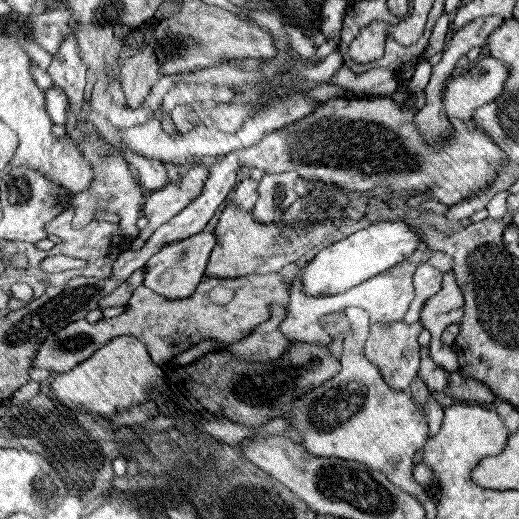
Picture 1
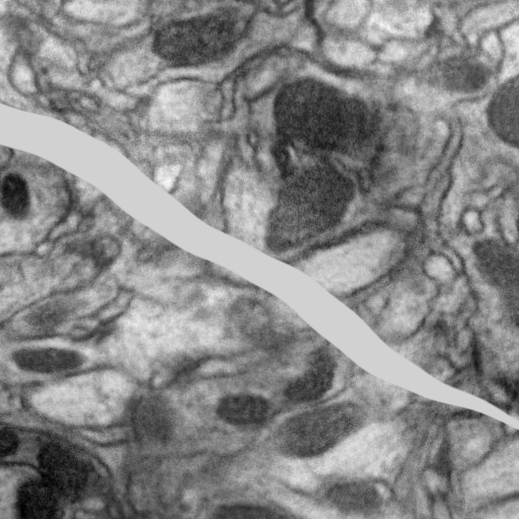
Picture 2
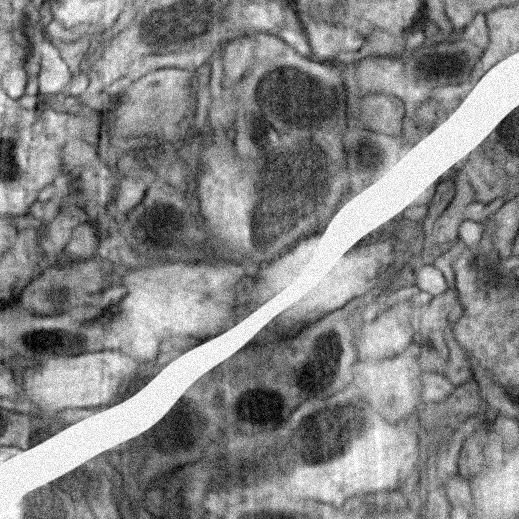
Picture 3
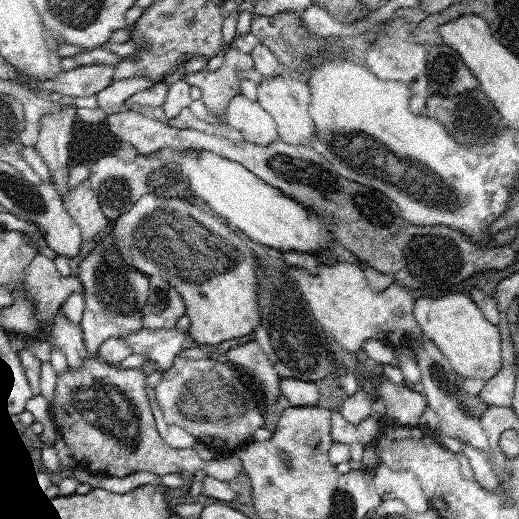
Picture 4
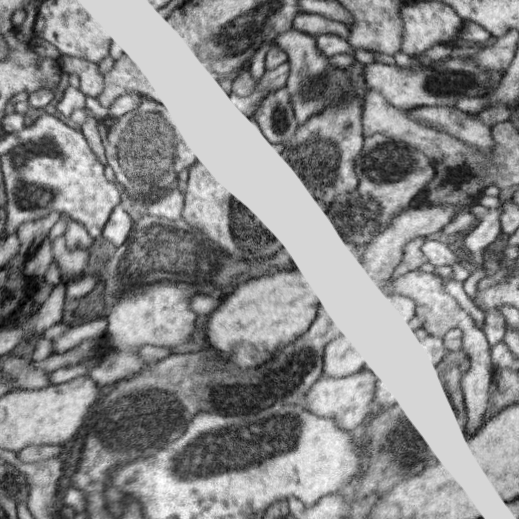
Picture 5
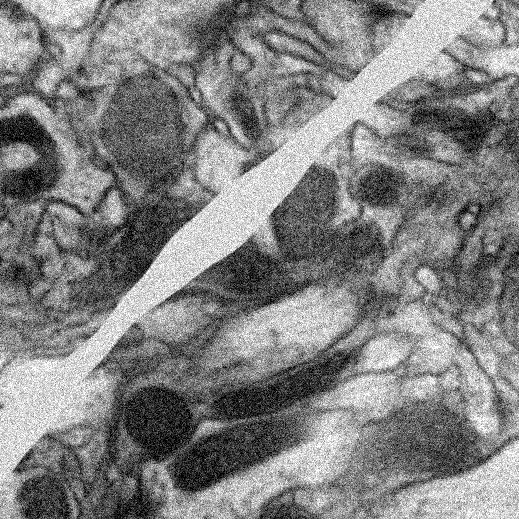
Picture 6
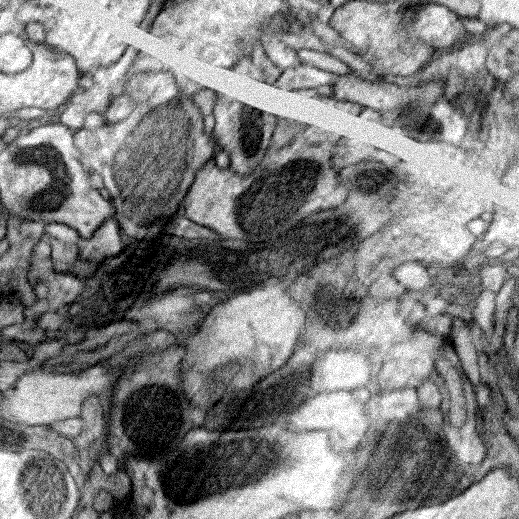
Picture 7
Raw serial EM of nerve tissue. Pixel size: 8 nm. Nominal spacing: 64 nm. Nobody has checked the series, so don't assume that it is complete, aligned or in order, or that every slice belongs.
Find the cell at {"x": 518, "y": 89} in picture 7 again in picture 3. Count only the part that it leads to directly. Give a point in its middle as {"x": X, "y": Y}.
{"x": 427, "y": 114}

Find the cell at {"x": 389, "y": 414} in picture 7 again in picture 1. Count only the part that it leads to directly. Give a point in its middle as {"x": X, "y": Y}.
{"x": 434, "y": 376}

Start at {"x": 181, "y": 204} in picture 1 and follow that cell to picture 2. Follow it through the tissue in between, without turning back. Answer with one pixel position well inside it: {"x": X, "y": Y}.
{"x": 166, "y": 175}

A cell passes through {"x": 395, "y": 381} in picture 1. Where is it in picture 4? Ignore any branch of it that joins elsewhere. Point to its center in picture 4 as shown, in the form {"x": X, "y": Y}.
{"x": 284, "y": 99}

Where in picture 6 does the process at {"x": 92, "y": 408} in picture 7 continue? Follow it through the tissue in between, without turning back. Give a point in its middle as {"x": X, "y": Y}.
{"x": 91, "y": 457}

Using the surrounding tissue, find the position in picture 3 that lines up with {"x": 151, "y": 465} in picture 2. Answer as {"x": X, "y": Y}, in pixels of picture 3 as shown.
{"x": 172, "y": 470}

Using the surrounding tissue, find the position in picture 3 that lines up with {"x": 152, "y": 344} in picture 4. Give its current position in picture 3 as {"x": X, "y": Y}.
{"x": 222, "y": 90}

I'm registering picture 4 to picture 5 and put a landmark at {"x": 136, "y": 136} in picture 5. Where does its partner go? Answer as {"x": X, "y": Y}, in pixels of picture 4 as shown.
{"x": 208, "y": 417}

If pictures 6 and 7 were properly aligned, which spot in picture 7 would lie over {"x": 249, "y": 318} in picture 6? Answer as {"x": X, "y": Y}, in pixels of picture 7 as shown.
{"x": 233, "y": 308}

